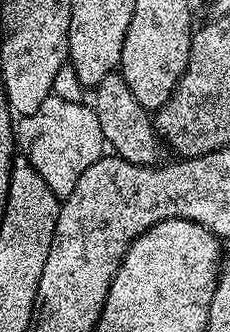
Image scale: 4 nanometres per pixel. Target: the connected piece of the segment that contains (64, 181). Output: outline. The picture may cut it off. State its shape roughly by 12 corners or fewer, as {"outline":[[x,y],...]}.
{"outline":[[51,96],[16,146],[60,200],[104,156],[93,105]]}

